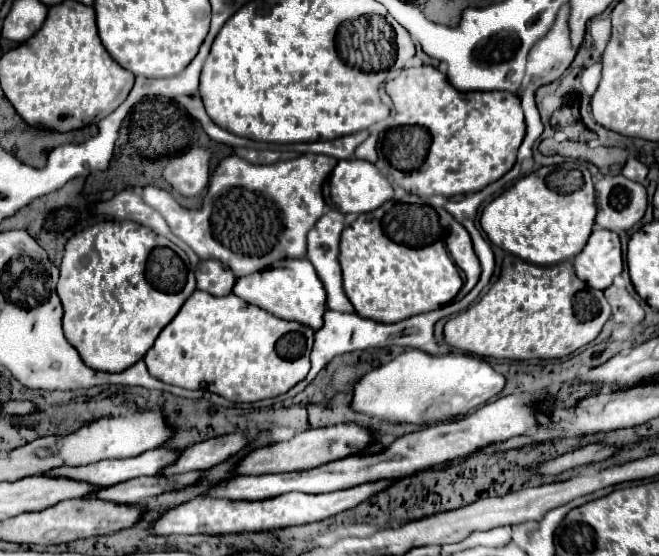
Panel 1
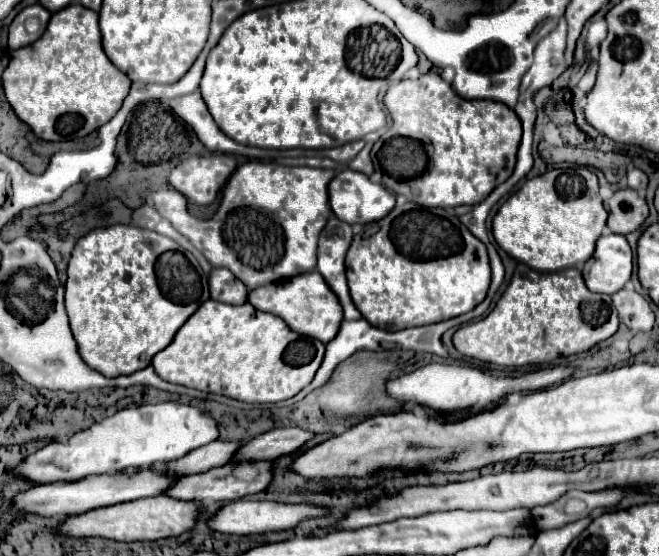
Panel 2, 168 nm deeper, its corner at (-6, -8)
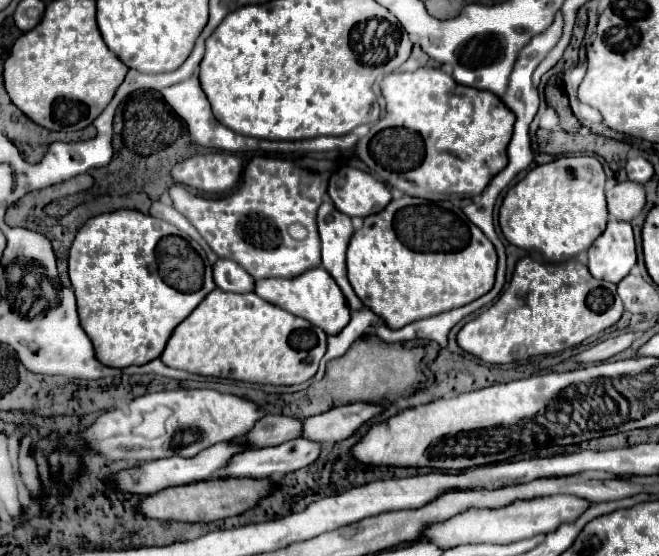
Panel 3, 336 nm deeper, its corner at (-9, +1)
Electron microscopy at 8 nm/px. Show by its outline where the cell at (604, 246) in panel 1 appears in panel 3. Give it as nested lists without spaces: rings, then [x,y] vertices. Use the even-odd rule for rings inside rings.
[[[611,220],[607,224],[607,230],[589,248],[589,264],[587,264],[589,272],[599,280],[611,280],[613,284],[617,284],[629,274],[635,262],[637,262],[637,252],[635,252],[635,236],[633,236],[631,224]]]

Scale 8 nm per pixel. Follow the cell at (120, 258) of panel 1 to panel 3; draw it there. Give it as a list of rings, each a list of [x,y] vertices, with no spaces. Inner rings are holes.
[[[117,210],[89,218],[73,240],[69,254],[69,278],[77,296],[81,326],[93,342],[97,360],[111,368],[127,368],[133,364],[139,366],[159,358],[175,326],[181,324],[181,320],[185,320],[199,306],[199,302],[215,288],[211,276],[197,292],[179,292],[163,282],[157,272],[155,246],[163,236],[169,234],[181,232],[169,222],[153,218],[139,210]]]

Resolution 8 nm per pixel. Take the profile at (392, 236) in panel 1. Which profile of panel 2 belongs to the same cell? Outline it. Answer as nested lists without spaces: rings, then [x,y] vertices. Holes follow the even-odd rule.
[[[416,203],[394,207],[384,219],[366,223],[346,255],[346,277],[354,305],[362,317],[380,329],[396,331],[440,323],[466,311],[472,311],[484,301],[490,285],[490,263],[486,247],[460,223],[448,209],[426,209]]]

